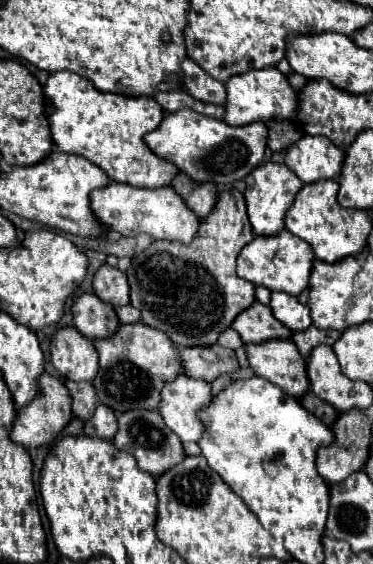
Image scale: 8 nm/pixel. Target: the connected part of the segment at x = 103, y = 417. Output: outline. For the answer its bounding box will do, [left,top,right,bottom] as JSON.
[87,405,119,441]

